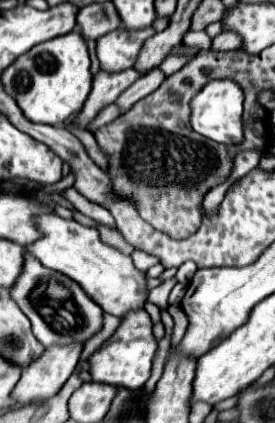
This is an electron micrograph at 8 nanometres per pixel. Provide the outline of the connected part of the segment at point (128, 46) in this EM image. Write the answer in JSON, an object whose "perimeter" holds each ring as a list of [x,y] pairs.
{"perimeter":[[[113,30],[97,40],[97,58],[101,70],[105,72],[123,72],[133,66],[143,42],[153,36],[155,30]]]}

